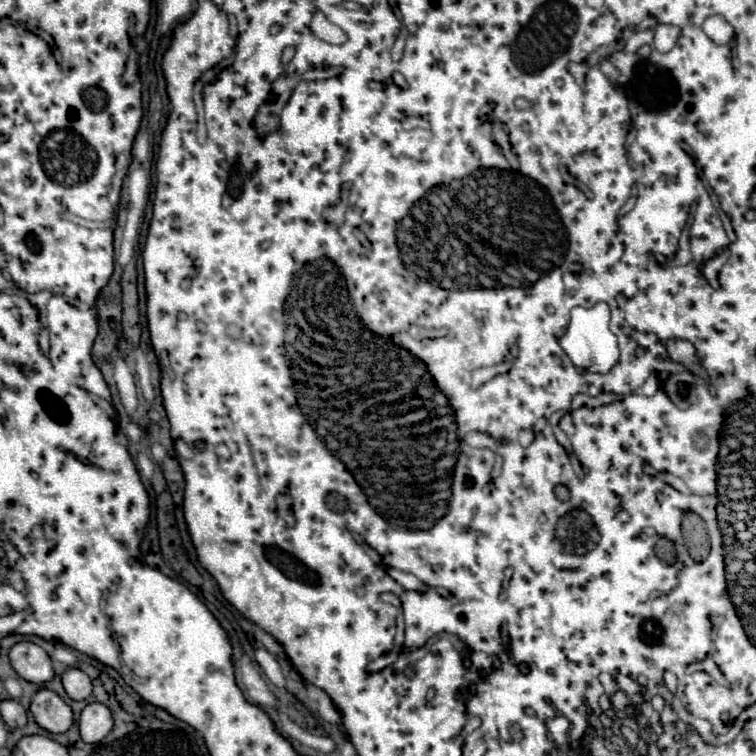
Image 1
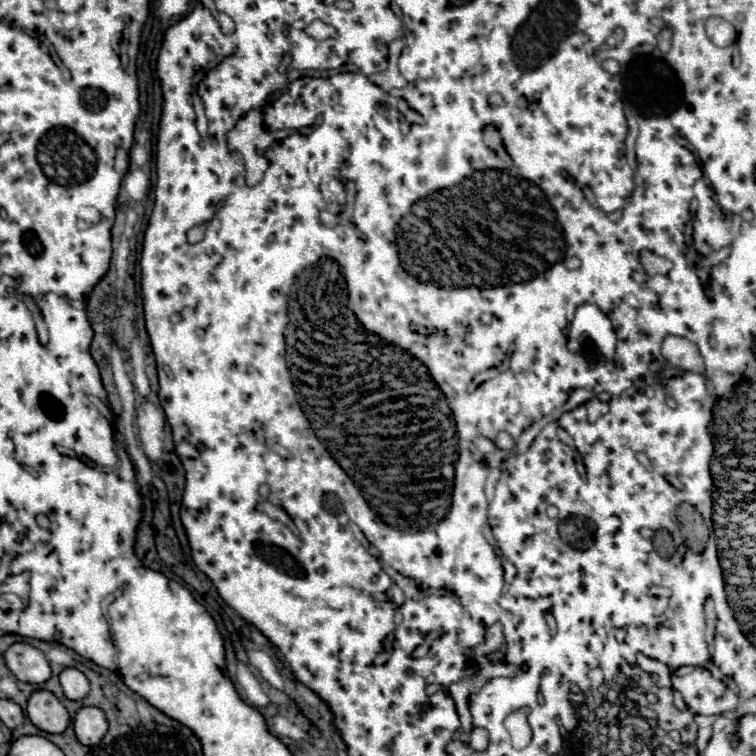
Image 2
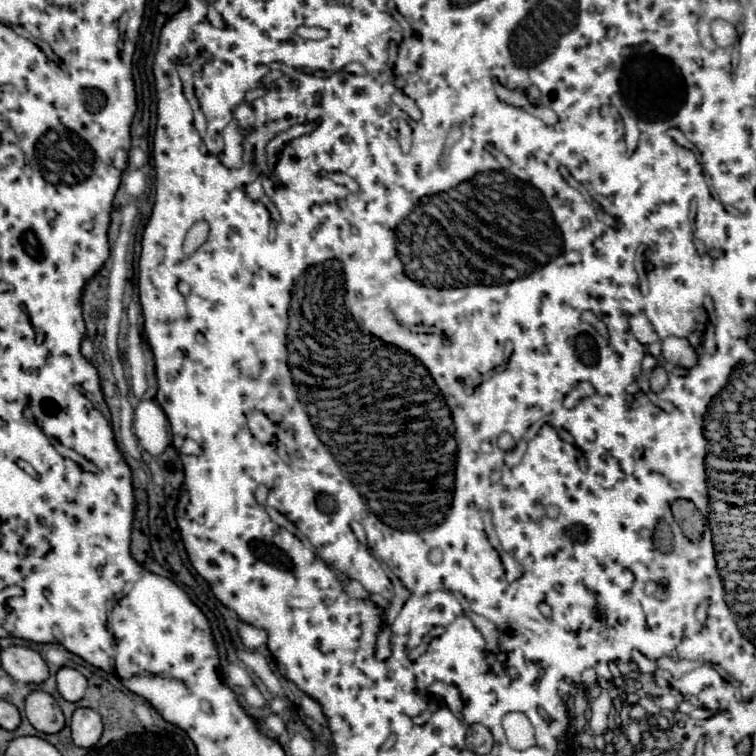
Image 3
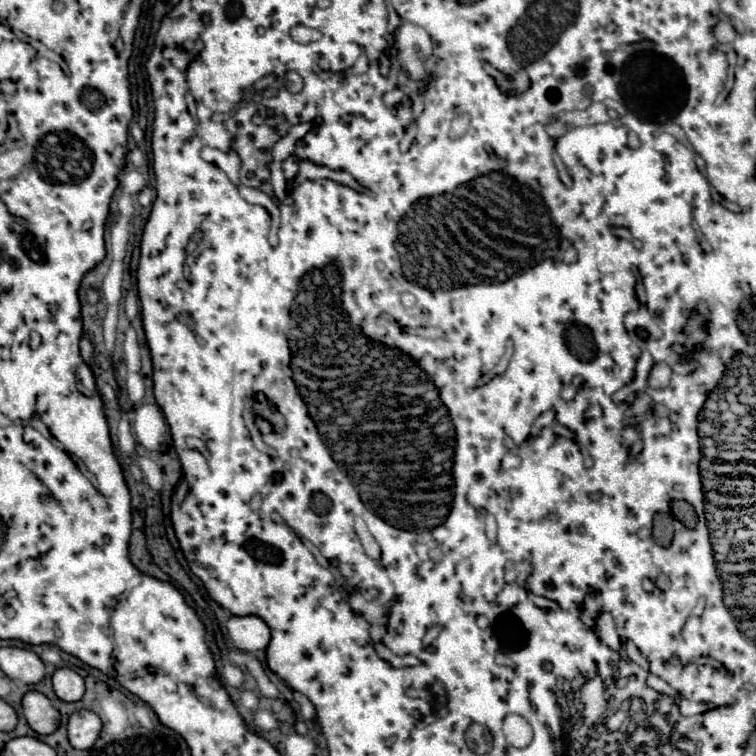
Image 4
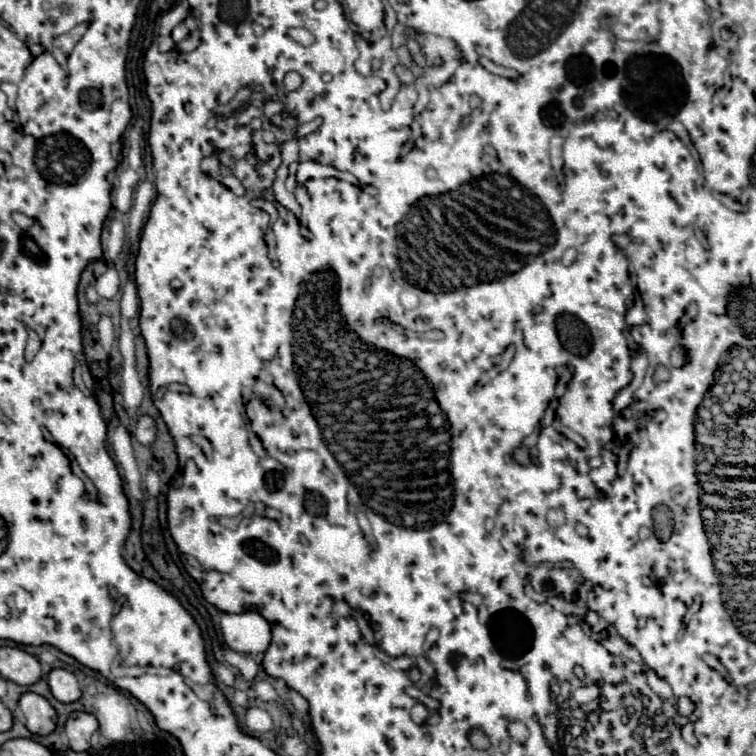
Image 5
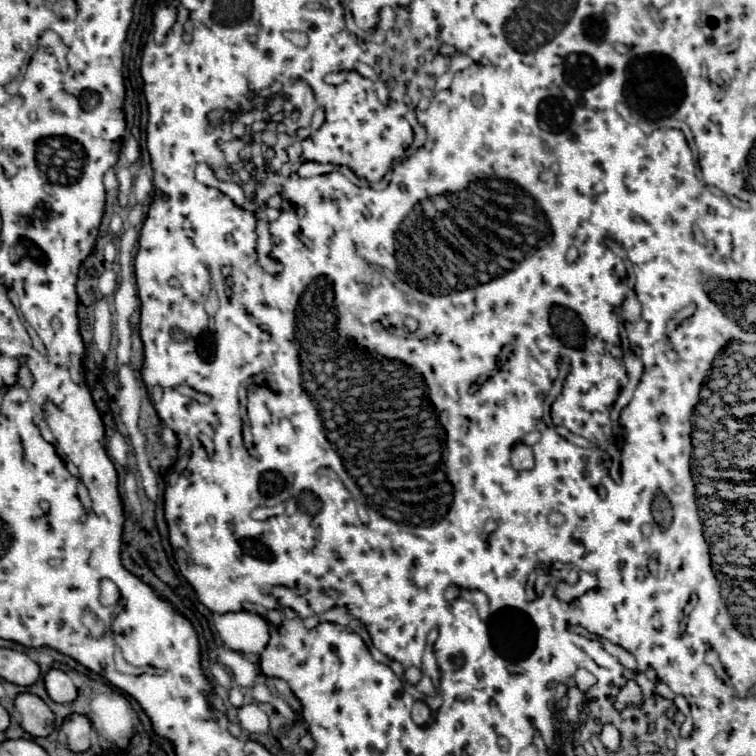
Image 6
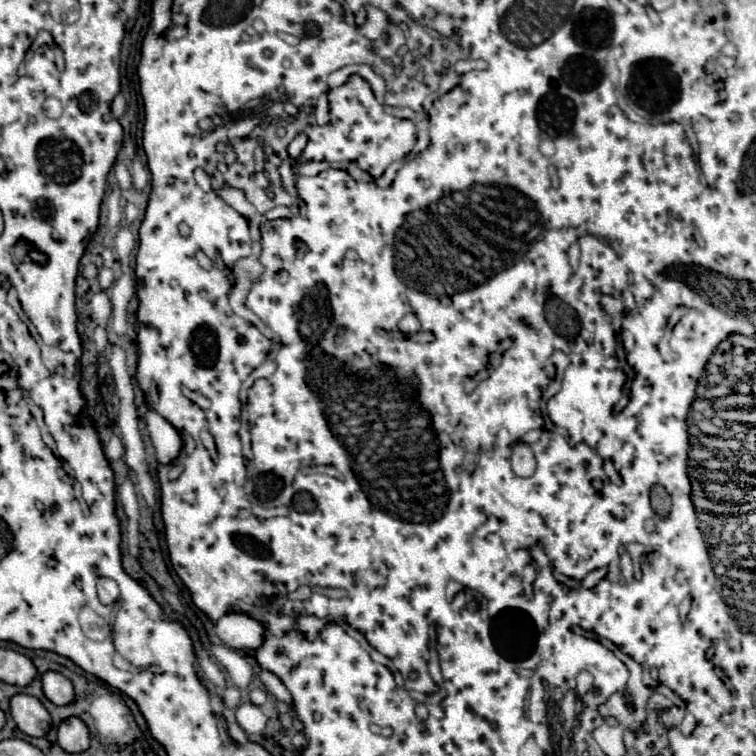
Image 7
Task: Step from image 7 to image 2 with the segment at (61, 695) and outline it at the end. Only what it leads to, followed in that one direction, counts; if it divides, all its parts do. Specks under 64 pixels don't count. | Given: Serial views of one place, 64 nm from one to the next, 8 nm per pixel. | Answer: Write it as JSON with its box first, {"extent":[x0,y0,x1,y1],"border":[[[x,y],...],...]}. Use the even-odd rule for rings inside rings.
{"extent":[60,668,90,700],"border":[[[76,668],[62,670],[60,684],[62,684],[62,690],[64,690],[66,698],[70,698],[70,700],[82,700],[90,692],[88,678]]]}

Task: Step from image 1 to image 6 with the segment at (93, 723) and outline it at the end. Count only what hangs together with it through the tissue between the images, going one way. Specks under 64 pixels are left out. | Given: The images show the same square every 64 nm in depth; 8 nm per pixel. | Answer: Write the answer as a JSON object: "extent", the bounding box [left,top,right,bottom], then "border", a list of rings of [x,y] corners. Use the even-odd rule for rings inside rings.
{"extent":[62,714,92,752],"border":[[[72,714],[64,720],[62,732],[66,734],[72,752],[84,752],[90,748],[90,732],[92,732],[90,718],[82,714]]]}

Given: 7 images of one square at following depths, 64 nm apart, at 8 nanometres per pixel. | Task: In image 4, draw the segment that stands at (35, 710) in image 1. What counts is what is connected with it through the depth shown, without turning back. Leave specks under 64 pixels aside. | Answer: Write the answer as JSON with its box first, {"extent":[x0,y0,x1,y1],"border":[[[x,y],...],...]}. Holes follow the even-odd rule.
{"extent":[22,692,60,734],"border":[[[28,692],[22,700],[24,716],[30,728],[38,734],[52,734],[60,726],[60,712],[52,706],[48,696],[42,692]]]}

